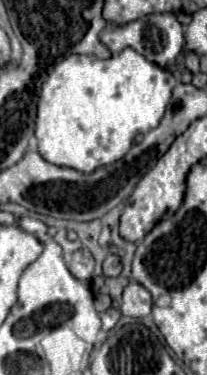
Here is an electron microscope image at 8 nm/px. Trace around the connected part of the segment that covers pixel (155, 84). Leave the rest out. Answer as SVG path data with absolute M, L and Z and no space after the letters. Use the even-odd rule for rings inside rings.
M124 49L110 59L70 55L60 61L42 85L38 99L38 151L50 163L94 171L122 159L138 133L154 129L168 105L176 79L140 53Z

